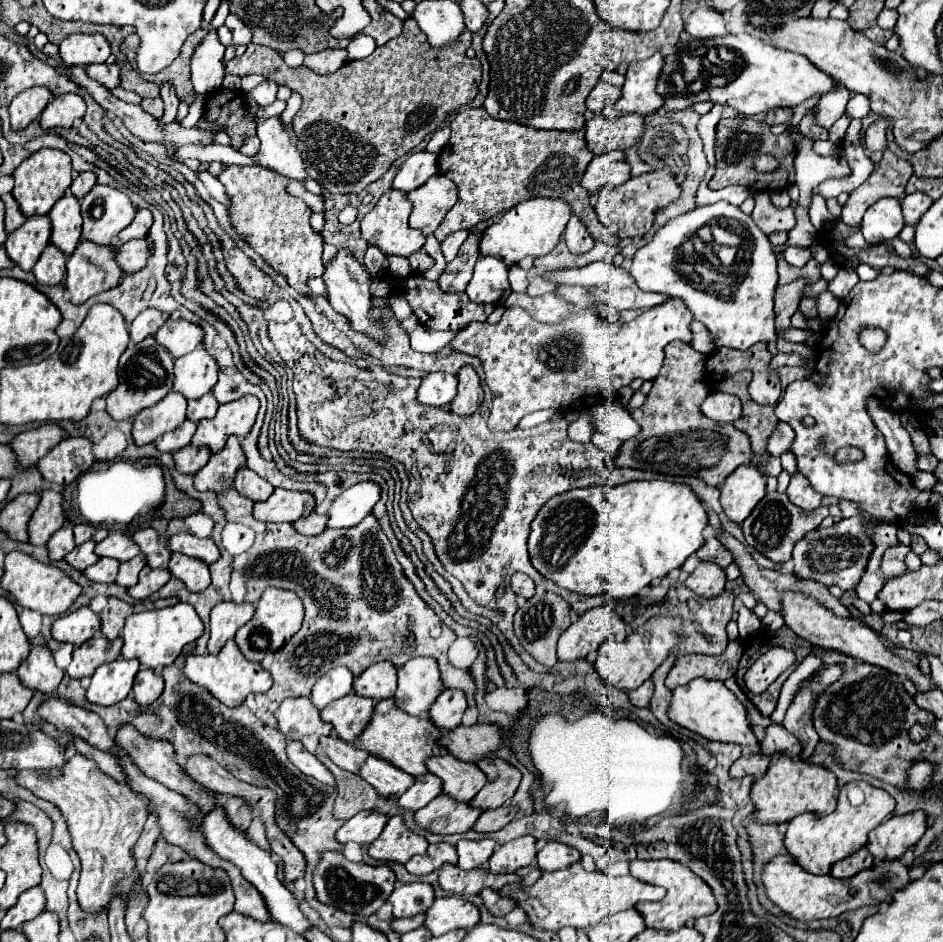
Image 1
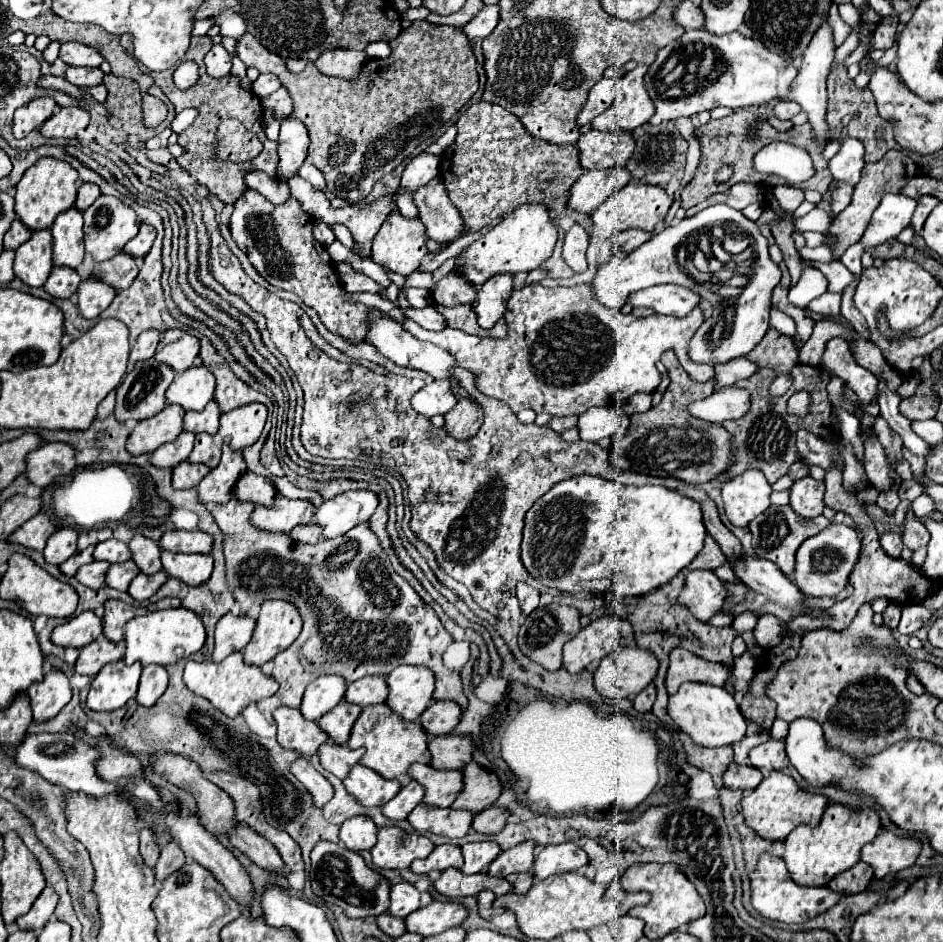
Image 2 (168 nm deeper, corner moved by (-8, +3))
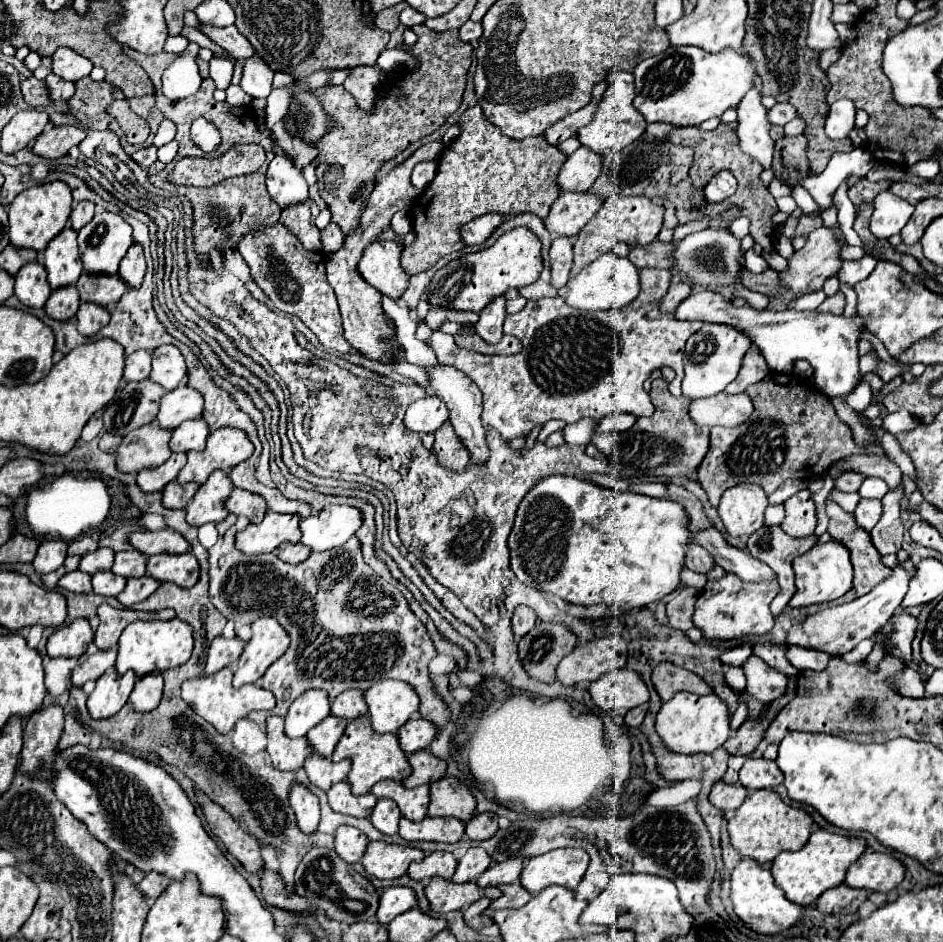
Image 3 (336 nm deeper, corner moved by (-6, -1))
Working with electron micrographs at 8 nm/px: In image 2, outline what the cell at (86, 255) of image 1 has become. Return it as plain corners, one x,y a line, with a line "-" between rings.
93,276
89,280
83,280
79,286
79,312
83,318
93,320
97,318
107,306
109,302
115,298
115,290
111,286
107,286
101,280
95,280

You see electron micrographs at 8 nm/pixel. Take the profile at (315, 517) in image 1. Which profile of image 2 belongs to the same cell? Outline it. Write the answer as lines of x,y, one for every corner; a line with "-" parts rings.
317,524
295,526
295,530
291,530
289,536
299,544
317,544
321,538
321,528

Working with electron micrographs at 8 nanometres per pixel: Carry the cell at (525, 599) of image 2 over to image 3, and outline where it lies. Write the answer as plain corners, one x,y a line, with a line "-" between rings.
517,606
513,614
513,632
517,638
525,636
535,626
537,614
529,606

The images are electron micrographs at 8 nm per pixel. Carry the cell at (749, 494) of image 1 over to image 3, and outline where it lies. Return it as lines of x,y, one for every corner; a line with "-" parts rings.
737,484
723,492
719,516
731,536
749,536
763,526
763,512
769,500
757,484

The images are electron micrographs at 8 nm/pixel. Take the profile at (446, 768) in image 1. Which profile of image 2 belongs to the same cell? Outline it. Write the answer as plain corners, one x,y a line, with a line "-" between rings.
415,764
407,772
411,780
425,788
423,804
435,808
447,808
463,788
463,774
459,770
433,770
427,764

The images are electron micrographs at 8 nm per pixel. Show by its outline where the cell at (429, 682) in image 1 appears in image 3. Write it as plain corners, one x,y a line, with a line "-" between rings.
381,680
365,692
373,730
379,734
397,732
415,712
419,712
419,694
403,680

